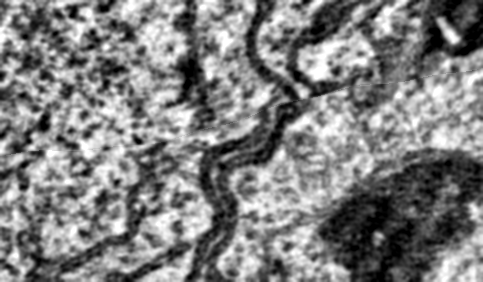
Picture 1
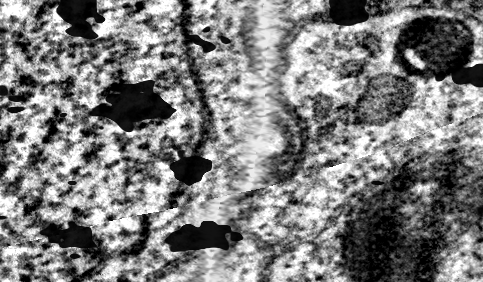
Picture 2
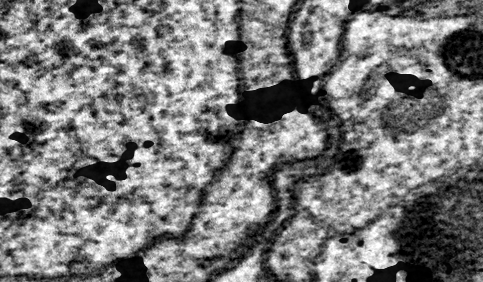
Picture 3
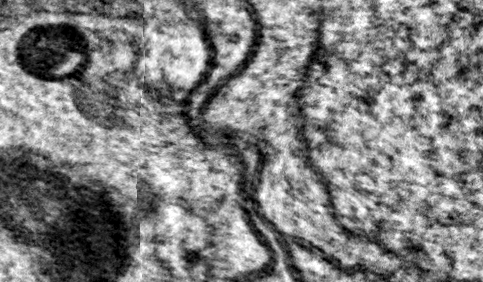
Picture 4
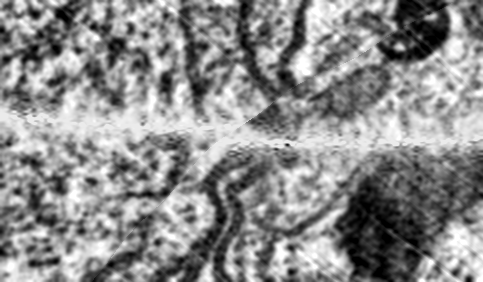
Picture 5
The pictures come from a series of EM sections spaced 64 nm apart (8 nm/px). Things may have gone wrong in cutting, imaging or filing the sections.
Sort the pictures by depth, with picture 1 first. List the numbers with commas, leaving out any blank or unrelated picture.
1, 4, 2, 5, 3

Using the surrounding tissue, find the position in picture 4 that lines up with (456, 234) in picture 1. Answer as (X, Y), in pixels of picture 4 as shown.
(12, 236)

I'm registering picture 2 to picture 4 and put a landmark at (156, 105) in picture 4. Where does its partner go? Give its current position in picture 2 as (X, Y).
(331, 120)

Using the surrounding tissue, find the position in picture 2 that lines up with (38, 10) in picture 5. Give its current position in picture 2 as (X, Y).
(37, 5)

